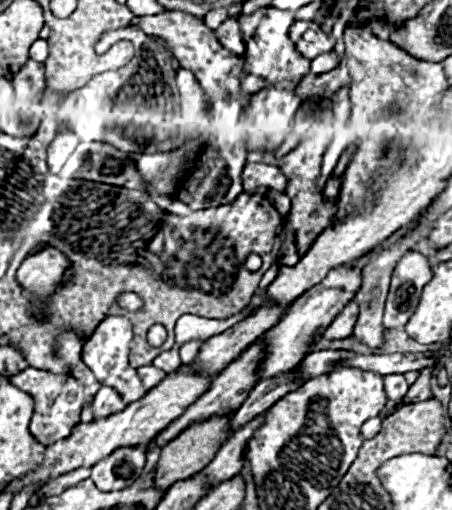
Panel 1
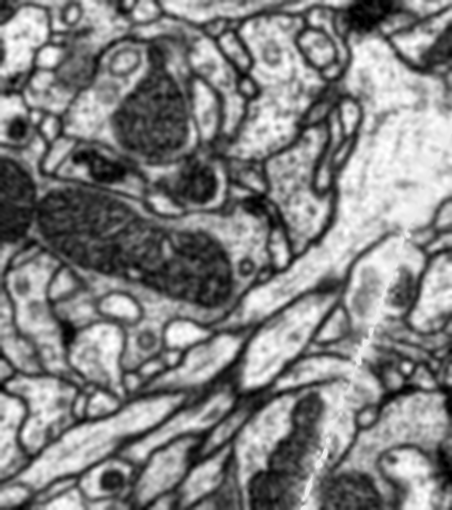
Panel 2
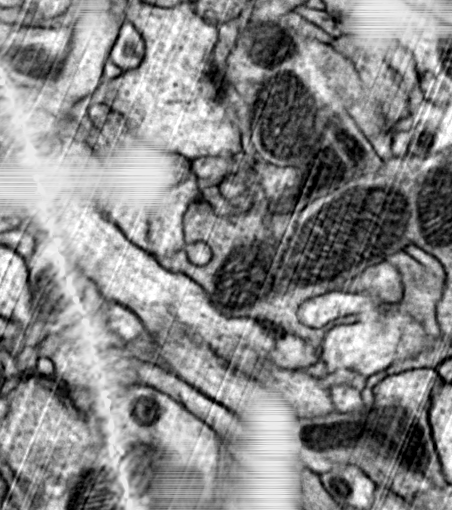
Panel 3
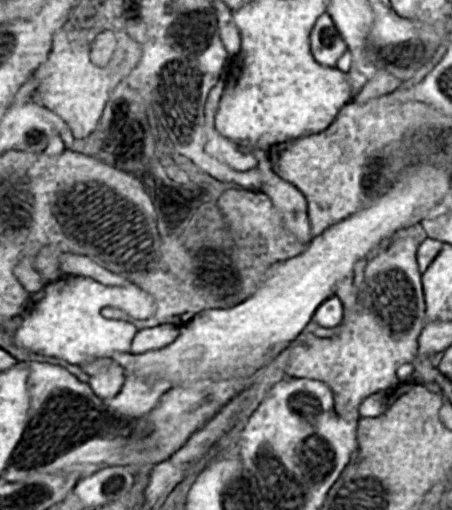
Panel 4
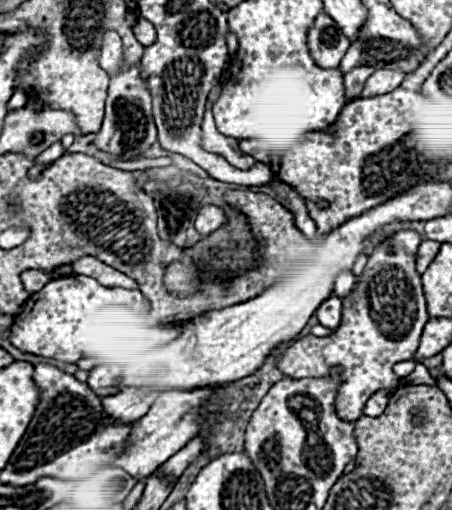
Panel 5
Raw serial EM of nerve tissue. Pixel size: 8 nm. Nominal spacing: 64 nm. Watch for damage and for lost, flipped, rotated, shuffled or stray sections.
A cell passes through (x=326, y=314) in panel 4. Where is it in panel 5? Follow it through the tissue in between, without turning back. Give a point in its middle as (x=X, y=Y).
(x=330, y=312)

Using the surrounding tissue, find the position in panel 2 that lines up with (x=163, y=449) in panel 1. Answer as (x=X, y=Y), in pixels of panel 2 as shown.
(x=152, y=455)

